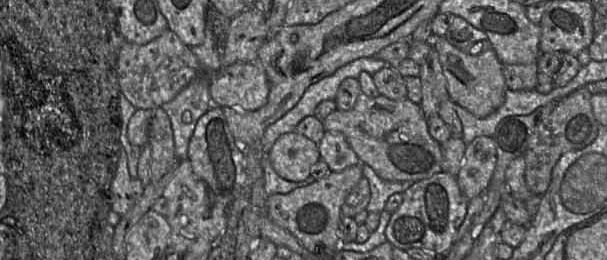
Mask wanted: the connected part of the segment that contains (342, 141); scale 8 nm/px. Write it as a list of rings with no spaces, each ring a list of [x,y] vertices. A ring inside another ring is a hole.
[[[326,131],[318,143],[318,148],[320,159],[331,171],[342,171],[360,163],[356,152],[341,132]]]

